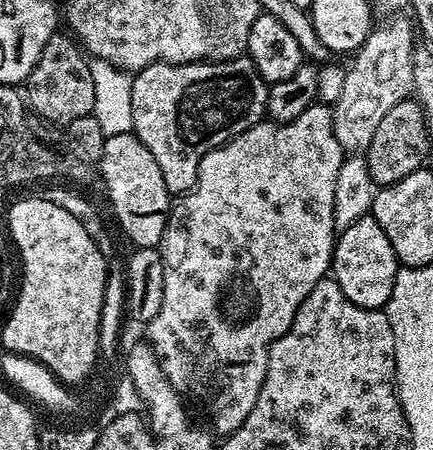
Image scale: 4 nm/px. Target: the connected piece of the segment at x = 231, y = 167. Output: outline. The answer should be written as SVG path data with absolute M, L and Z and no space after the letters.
M318 102L303 110L303 114L299 114L299 118L291 122L256 124L254 128L247 129L233 140L228 140L223 146L211 150L199 162L197 181L193 189L184 193L178 199L181 201L178 204L176 201L169 209L169 221L165 223L165 233L159 245L163 258L163 306L159 306L159 314L155 314L155 318L147 325L147 343L157 356L159 366L173 389L180 392L182 397L198 396L205 403L205 408L209 411L208 423L214 433L228 434L243 426L247 414L251 414L251 406L255 406L255 398L259 398L259 390L265 381L270 346L289 329L303 298L307 298L307 294L311 294L314 286L326 279L330 271L335 243L335 178L339 178L342 159L343 150L333 129L333 109L328 104Z

